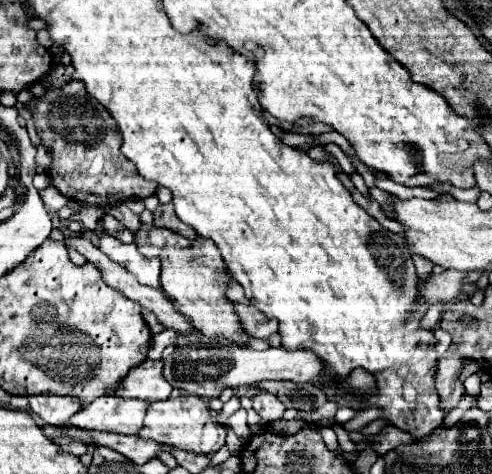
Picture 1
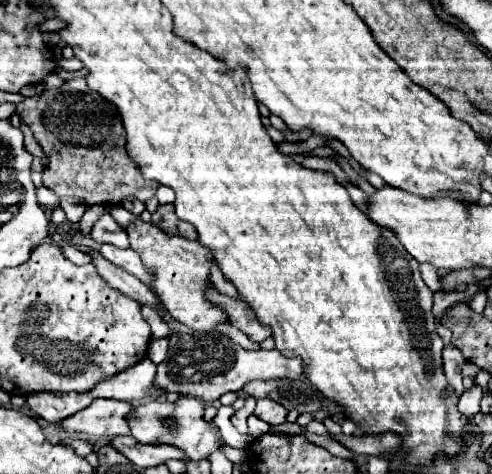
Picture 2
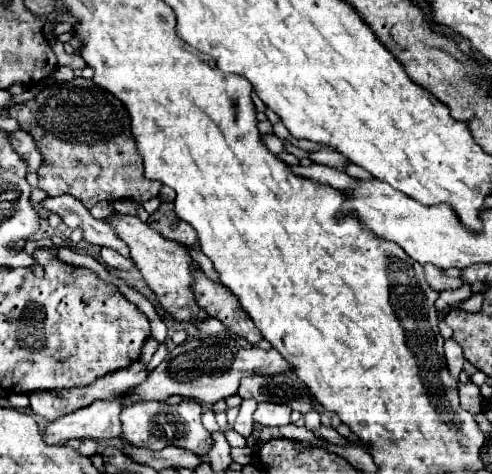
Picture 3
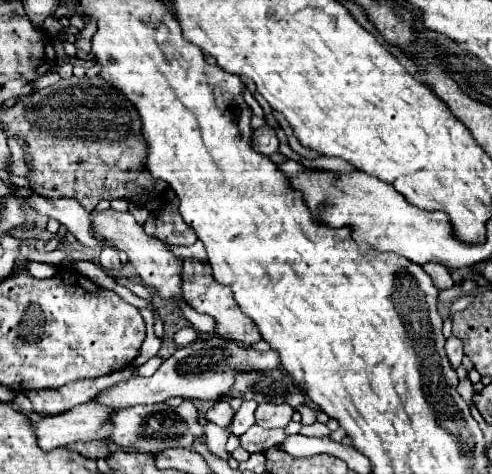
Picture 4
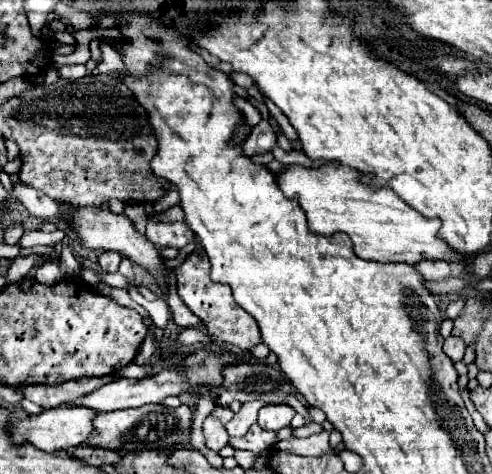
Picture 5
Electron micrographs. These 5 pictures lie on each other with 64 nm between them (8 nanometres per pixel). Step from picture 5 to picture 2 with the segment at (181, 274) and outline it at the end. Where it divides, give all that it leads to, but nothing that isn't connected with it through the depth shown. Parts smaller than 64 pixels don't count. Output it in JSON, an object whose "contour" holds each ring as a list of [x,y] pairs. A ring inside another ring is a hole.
{"contour":[[[212,288],[212,300],[216,300],[216,304],[220,304],[224,308],[224,312],[228,312],[228,318],[232,320],[232,326],[236,326],[244,334],[248,334],[254,342],[262,342],[272,334],[268,326],[258,322],[254,310],[244,300],[228,298],[228,296],[220,294],[216,288]]]}

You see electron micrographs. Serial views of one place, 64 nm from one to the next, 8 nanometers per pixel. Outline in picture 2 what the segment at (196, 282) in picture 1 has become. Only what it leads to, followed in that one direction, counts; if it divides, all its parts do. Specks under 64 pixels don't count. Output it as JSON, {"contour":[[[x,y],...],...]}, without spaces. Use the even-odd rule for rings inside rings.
{"contour":[[[140,218],[128,226],[126,232],[130,236],[130,248],[140,254],[146,268],[154,270],[154,290],[174,320],[196,332],[212,332],[214,328],[230,322],[226,312],[206,298],[206,290],[212,286],[210,266],[214,262],[210,248],[182,236],[172,236],[154,224],[142,222]]]}

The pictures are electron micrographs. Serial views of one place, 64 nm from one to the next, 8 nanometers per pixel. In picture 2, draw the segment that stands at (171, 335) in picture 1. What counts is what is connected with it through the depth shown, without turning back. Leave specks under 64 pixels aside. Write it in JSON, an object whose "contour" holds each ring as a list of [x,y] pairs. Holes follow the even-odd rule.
{"contour":[[[166,336],[166,338],[156,338],[156,340],[152,340],[152,344],[150,344],[150,348],[148,348],[148,358],[154,362],[154,364],[160,364],[164,358],[166,358],[166,354],[168,354],[168,344],[170,344],[170,338]]]}

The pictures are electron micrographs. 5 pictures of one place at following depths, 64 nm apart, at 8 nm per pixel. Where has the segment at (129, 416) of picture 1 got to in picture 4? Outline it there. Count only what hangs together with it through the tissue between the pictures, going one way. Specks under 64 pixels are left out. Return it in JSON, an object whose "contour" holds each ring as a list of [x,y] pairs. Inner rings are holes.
{"contour":[[[88,402],[62,412],[60,416],[44,416],[34,424],[38,444],[40,448],[52,450],[80,440],[108,440],[114,430],[112,414],[112,408]]]}

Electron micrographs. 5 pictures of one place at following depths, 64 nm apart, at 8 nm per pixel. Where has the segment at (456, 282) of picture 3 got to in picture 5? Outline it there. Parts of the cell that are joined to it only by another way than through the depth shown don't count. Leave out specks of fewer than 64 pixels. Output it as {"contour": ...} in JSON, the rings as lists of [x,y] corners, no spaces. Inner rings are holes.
{"contour":[[[422,260],[420,264],[416,264],[416,268],[420,270],[420,274],[426,276],[426,280],[446,280],[446,278],[450,278],[450,266],[446,262]]]}

